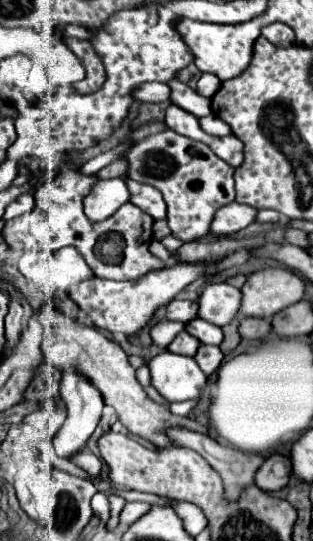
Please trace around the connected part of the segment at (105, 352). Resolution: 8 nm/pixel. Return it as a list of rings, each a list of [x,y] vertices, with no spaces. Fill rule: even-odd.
[[[48,301],[42,307],[40,319],[52,327],[52,333],[48,333],[44,337],[44,341],[42,341],[44,359],[50,365],[54,365],[56,369],[60,369],[60,371],[72,367],[72,369],[80,371],[82,375],[86,375],[100,389],[100,393],[104,397],[104,403],[116,409],[120,421],[130,429],[130,433],[152,441],[160,449],[172,445],[170,439],[164,435],[164,431],[168,427],[172,427],[172,425],[182,425],[182,427],[188,427],[188,429],[194,429],[194,431],[200,431],[200,433],[210,433],[208,427],[204,427],[204,425],[200,425],[200,423],[196,423],[192,419],[176,417],[166,407],[156,405],[154,401],[150,401],[146,397],[142,385],[136,381],[134,367],[128,363],[128,357],[126,357],[124,349],[116,341],[104,337],[102,333],[98,333],[92,327],[80,325],[78,321],[72,321],[68,317],[64,317],[62,313],[56,311],[52,301]]]

